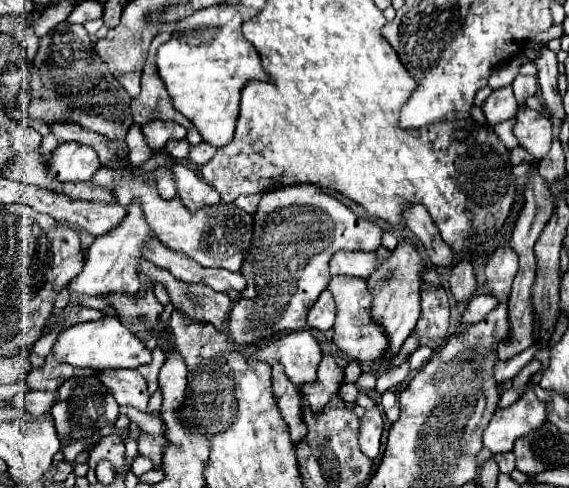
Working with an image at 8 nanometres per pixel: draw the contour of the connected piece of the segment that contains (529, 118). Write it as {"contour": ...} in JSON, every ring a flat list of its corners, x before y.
{"contour":[[525,103,519,105,517,123,513,127,513,133,523,149,527,149,535,159,543,159,549,153,549,147,553,143,553,129,545,115,529,109]]}

